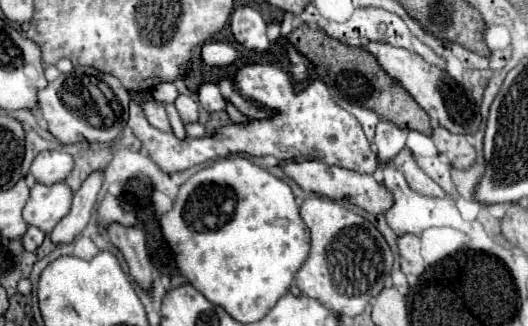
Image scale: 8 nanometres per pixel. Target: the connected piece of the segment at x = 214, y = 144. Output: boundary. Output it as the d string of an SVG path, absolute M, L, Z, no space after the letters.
M252 63L236 71L234 91L238 91L246 101L254 103L260 109L268 109L268 119L248 119L246 123L228 123L216 127L198 139L176 139L174 133L164 133L152 127L138 103L130 103L128 127L148 149L156 165L166 173L184 171L192 165L206 163L210 159L220 159L226 155L274 155L278 161L322 161L328 165L346 167L358 173L374 173L380 167L378 155L374 155L358 119L336 105L328 87L322 81L312 81L306 89L296 91L294 79L290 73L276 65Z

